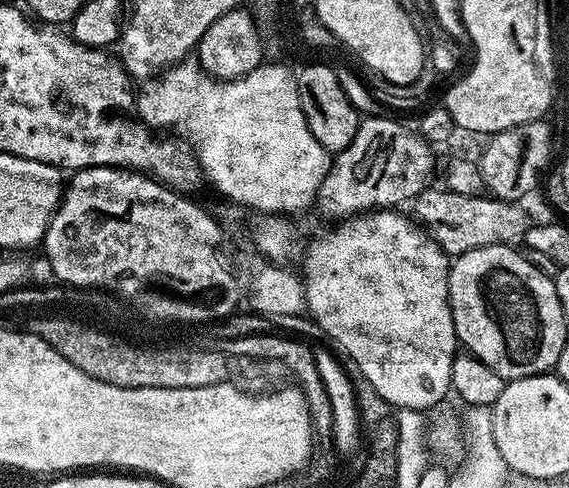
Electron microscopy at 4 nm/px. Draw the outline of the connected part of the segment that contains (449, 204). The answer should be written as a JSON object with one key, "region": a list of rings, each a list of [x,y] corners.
{"region":[[[427,188],[413,199],[413,217],[424,227],[434,243],[447,256],[457,256],[485,246],[509,246],[525,239],[526,229],[532,225],[528,211],[518,202],[505,202],[493,196],[460,196],[445,188]]]}

